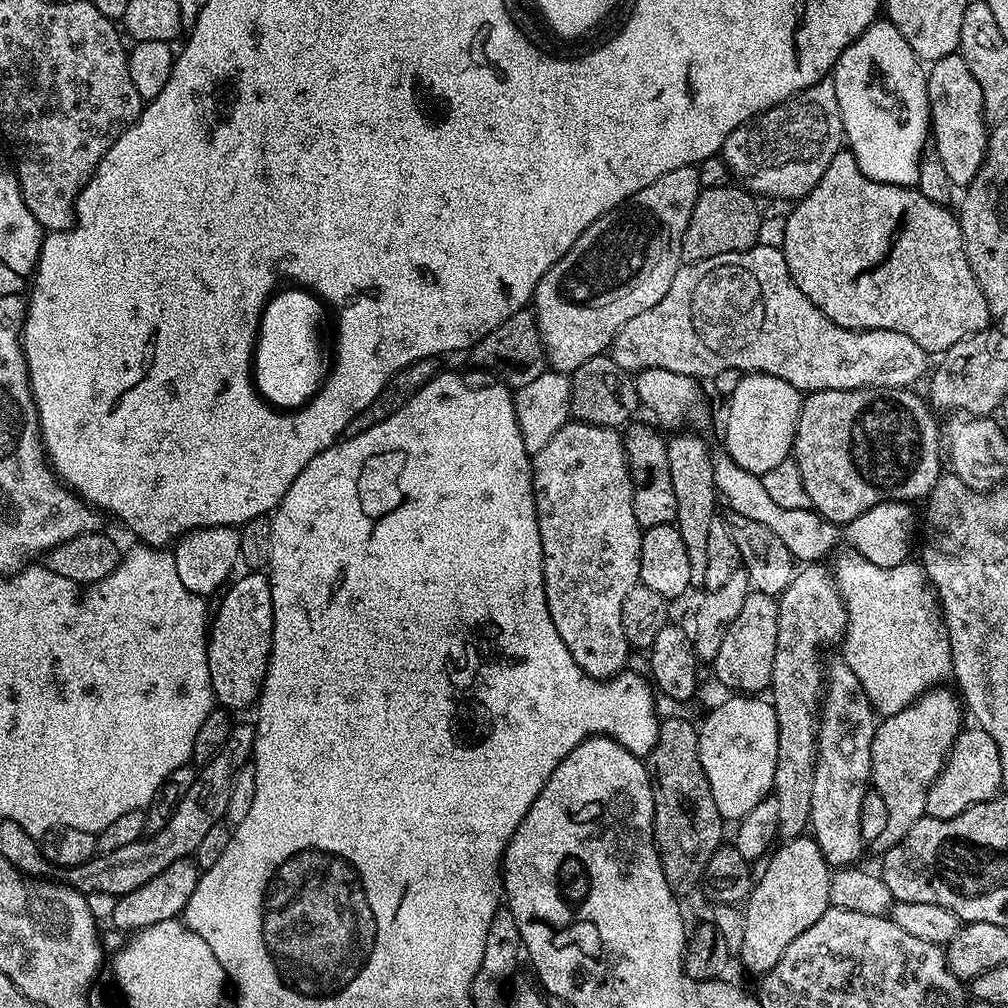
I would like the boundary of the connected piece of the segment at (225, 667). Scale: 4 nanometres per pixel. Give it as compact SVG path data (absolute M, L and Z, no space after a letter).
M248 570L228 588L228 593L220 600L220 609L215 609L210 620L208 637L208 665L210 682L215 703L221 709L248 708L257 703L260 691L264 689L264 679L268 669L268 659L272 653L272 631L274 630L274 606L270 594L270 582L267 575L260 570Z

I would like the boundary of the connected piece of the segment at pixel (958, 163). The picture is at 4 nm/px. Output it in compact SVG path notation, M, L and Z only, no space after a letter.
M958 54L938 58L930 64L926 72L928 78L928 111L930 113L930 136L934 141L934 151L942 158L942 166L946 166L946 174L950 174L950 182L954 186L967 186L984 165L988 154L989 125L984 125L984 91L978 82L974 82L974 74L970 74L970 66Z

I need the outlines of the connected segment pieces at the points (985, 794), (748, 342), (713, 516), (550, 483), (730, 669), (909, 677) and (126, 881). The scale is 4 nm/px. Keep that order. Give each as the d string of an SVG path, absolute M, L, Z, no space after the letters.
M978 726L971 727L965 727L956 737L952 749L948 752L948 758L944 761L944 769L926 794L924 811L927 815L949 820L978 802L993 799L1001 791L1002 758L998 746L994 738L986 734L986 730Z
M770 246L749 248L747 252L718 254L718 258L706 258L699 260L697 264L685 263L674 274L674 282L670 282L670 290L666 290L666 298L662 298L658 306L650 310L642 310L638 318L630 318L630 322L626 322L626 326L620 328L612 340L610 355L614 362L618 362L620 369L629 374L635 374L650 367L662 367L663 370L695 378L703 378L702 376L715 378L718 374L722 374L722 370L738 370L742 374L761 372L767 376L782 378L782 382L790 382L790 386L794 386L801 394L822 390L854 390L855 388L912 388L915 380L925 379L930 368L929 353L925 352L922 346L918 346L914 338L906 338L906 334L898 334L894 330L855 332L830 322L830 318L826 318L826 314L822 314L822 310L818 310L818 306L814 306L814 302L810 302L810 298L806 298L806 294L802 294L802 290L798 290L798 286L792 281L783 251Z
M676 434L673 440L667 441L668 445L668 457L670 458L670 482L674 482L674 502L678 502L678 510L676 511L676 519L674 521L678 534L682 534L682 543L686 545L686 558L690 558L690 582L693 586L703 585L704 579L706 578L706 541L710 534L710 522L714 522L718 518L718 512L716 512L716 500L718 501L718 493L715 486L714 480L714 468L713 453L708 453L708 446L700 436L682 436L686 434Z
M579 422L566 423L562 426L562 430L558 430L558 434L554 434L554 438L550 438L550 442L546 442L546 446L542 446L542 450L538 450L532 456L532 493L536 499L536 521L542 538L546 606L550 610L554 630L558 630L558 638L566 642L566 650L570 650L574 662L578 662L578 666L582 666L582 670L598 682L611 681L612 677L625 671L630 653L628 639L622 630L622 602L626 602L626 594L630 594L630 590L634 590L640 583L640 538L642 535L638 518L634 518L632 490L632 473L626 459L624 442L621 433L615 428L599 428L593 424Z
M749 591L746 602L738 618L730 622L726 638L722 638L722 647L718 649L718 658L714 662L716 676L733 693L760 694L772 683L774 666L774 646L778 646L778 600L761 592Z
M855 550L847 551L837 558L834 567L836 589L848 611L842 658L858 674L873 709L881 717L893 716L952 676L950 638L940 602L919 563L884 569Z
M250 722L237 723L218 754L197 771L193 784L160 832L141 837L138 842L122 846L119 850L97 853L82 866L63 869L60 874L61 881L84 895L104 893L114 894L119 898L145 885L156 874L166 870L171 863L195 855L207 831L227 815L234 774L251 761L255 741L255 725Z

